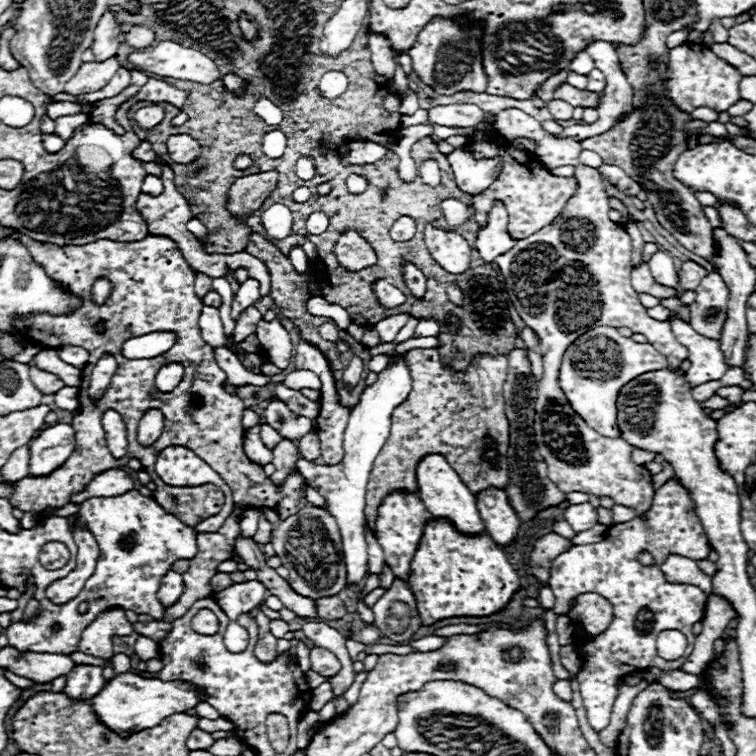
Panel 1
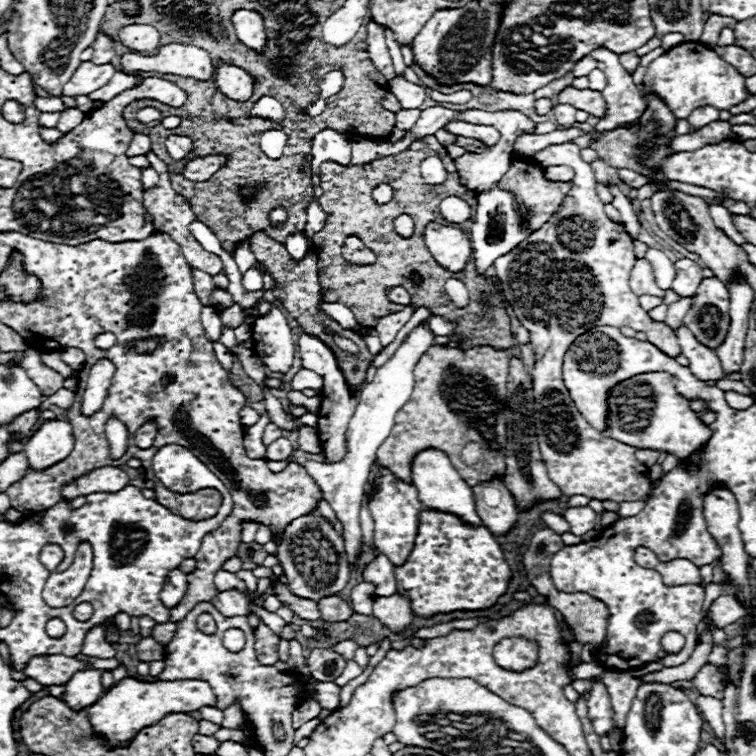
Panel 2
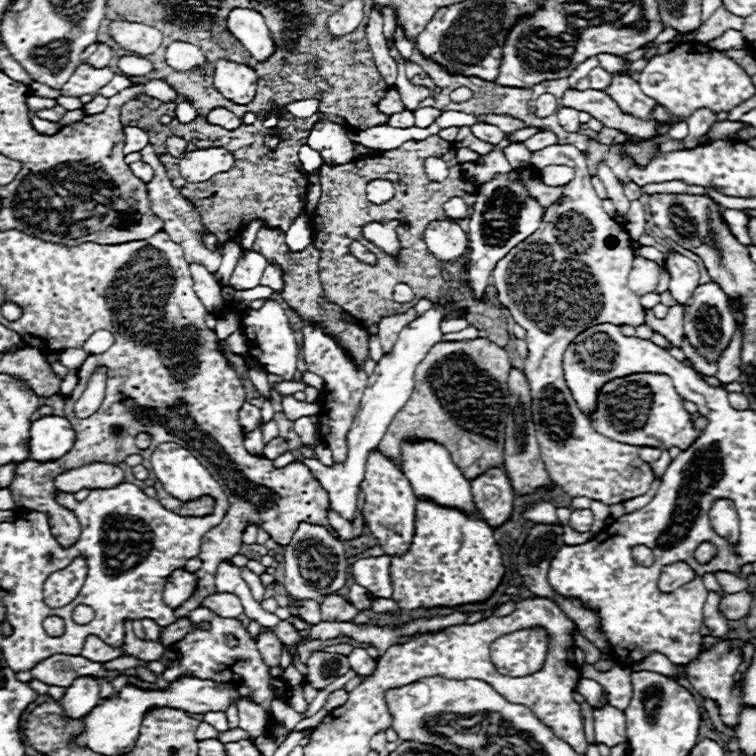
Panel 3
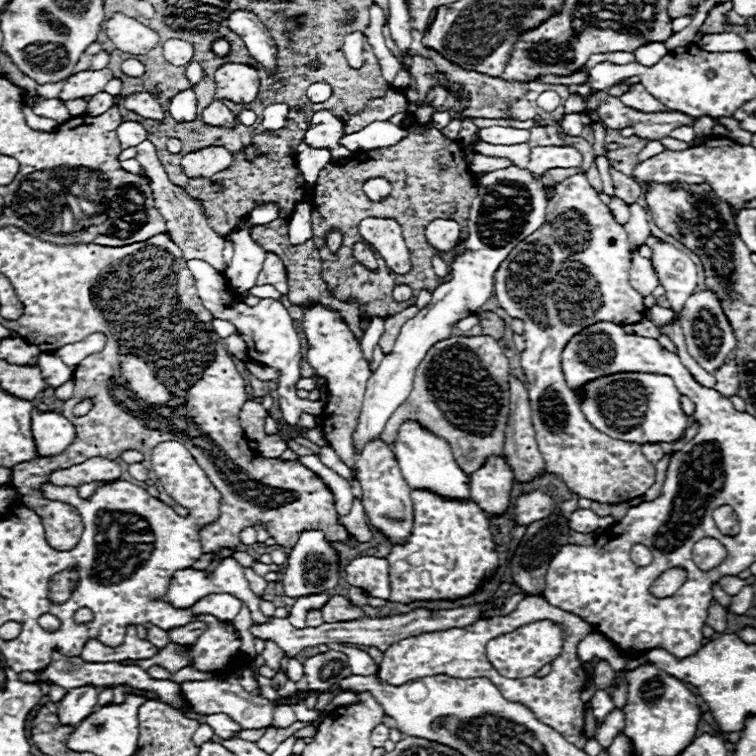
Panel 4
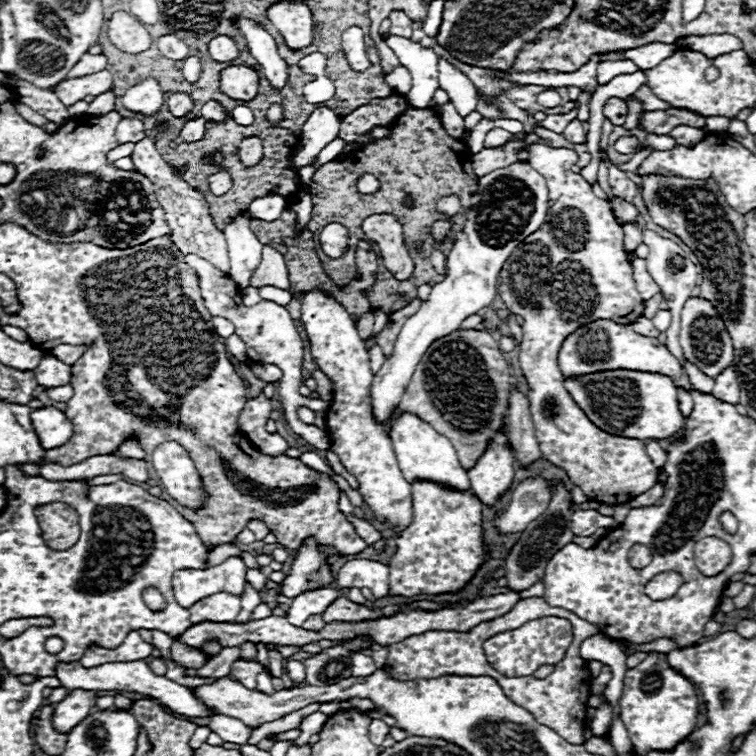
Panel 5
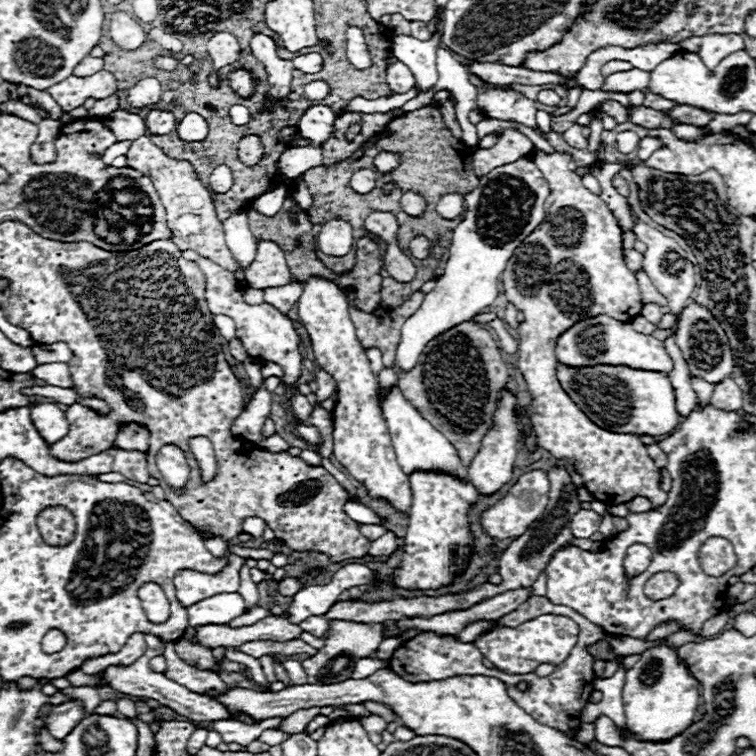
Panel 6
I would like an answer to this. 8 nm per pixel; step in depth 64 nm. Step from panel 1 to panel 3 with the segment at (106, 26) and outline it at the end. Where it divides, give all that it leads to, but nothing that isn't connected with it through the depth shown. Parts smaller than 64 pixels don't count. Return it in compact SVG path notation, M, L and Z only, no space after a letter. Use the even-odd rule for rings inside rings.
M98 44L98 50L84 64L92 66L92 68L104 68L104 66L108 66L110 58L112 58L112 50L106 44Z

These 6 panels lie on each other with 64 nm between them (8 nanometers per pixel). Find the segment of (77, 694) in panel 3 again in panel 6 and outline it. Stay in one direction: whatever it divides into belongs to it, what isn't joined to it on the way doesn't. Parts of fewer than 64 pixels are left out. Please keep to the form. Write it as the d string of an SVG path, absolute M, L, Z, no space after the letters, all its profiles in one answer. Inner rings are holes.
M70 700L52 708L52 712L46 718L46 728L56 740L64 740L68 732L72 732L76 724L80 724L82 718L84 718L84 708L80 706L80 702Z

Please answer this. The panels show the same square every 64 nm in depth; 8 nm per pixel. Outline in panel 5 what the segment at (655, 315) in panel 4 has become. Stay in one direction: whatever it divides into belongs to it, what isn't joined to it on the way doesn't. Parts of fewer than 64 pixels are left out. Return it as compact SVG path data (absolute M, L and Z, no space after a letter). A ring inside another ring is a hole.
M660 310L652 319L652 322L660 332L664 332L670 326L671 314L668 310Z

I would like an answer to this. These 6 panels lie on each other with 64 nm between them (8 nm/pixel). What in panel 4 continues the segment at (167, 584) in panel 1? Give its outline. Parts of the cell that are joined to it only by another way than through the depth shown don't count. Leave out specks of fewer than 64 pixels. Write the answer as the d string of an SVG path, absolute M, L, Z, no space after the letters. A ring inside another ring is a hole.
M224 558L210 574L204 572L204 570L194 570L194 568L186 568L182 572L174 572L172 580L170 580L170 588L168 588L168 594L164 596L164 600L172 602L176 608L190 608L192 604L196 604L200 598L208 596L208 594L218 594L218 592L226 592L226 594L232 594L236 598L240 598L242 602L246 602L252 610L252 618L254 622L260 622L260 620L268 620L260 610L260 598L254 596L254 592L248 588L248 582L244 578L244 566L238 564L234 558Z

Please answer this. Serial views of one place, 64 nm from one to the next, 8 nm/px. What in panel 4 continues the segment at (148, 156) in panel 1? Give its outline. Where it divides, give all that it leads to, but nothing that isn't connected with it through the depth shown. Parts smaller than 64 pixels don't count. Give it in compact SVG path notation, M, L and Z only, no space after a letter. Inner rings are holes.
M122 122L116 130L118 134L118 140L120 140L120 146L122 148L128 148L128 146L136 146L140 144L142 140L146 140L146 130L140 122Z

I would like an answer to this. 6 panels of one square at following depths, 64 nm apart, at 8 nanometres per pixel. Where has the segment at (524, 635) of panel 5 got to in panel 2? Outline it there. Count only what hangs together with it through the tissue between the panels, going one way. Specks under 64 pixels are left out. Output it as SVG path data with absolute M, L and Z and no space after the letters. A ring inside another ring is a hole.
M504 638L494 646L496 664L512 672L524 672L526 668L536 666L536 654L538 646L528 638Z

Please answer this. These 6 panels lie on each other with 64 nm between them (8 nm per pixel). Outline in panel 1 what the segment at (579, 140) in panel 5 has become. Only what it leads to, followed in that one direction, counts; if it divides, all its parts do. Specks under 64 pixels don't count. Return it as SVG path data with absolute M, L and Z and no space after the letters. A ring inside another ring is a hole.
M550 100L548 102L548 110L550 110L550 114L552 114L554 120L572 120L574 106L570 106L564 100Z

